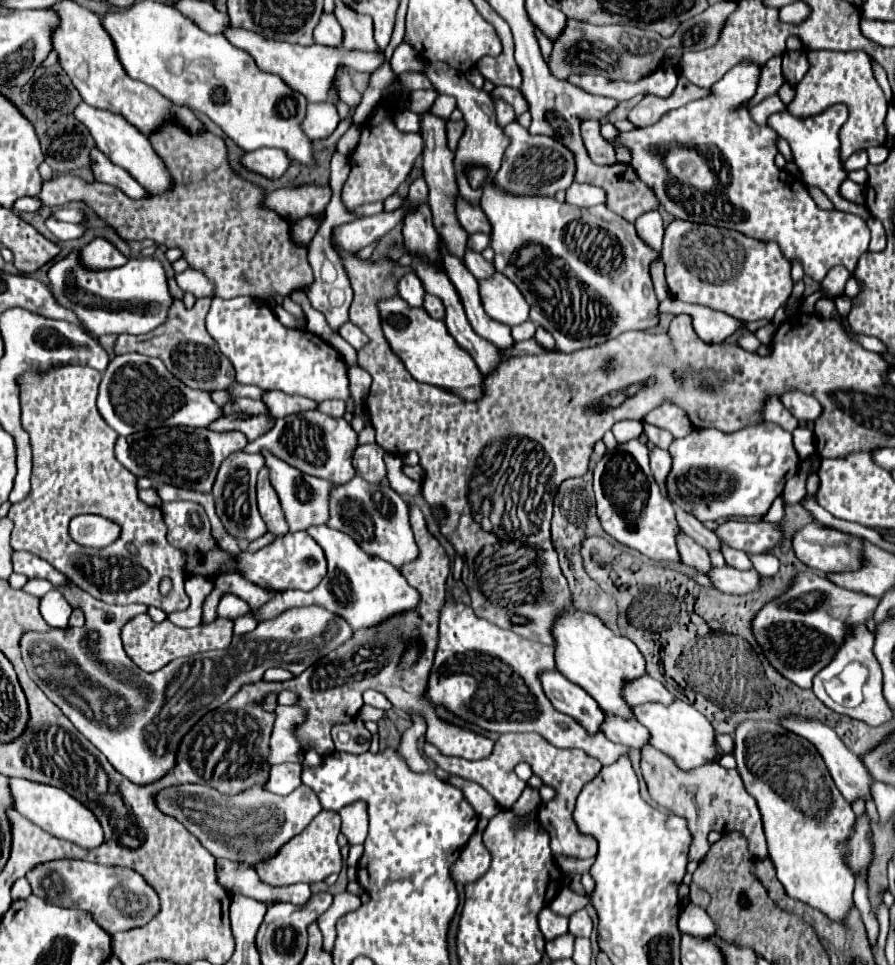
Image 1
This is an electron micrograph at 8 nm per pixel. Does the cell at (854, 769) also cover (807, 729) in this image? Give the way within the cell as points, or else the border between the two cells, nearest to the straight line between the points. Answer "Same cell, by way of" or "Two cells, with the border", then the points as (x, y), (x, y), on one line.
Same cell, by way of (831, 747)

